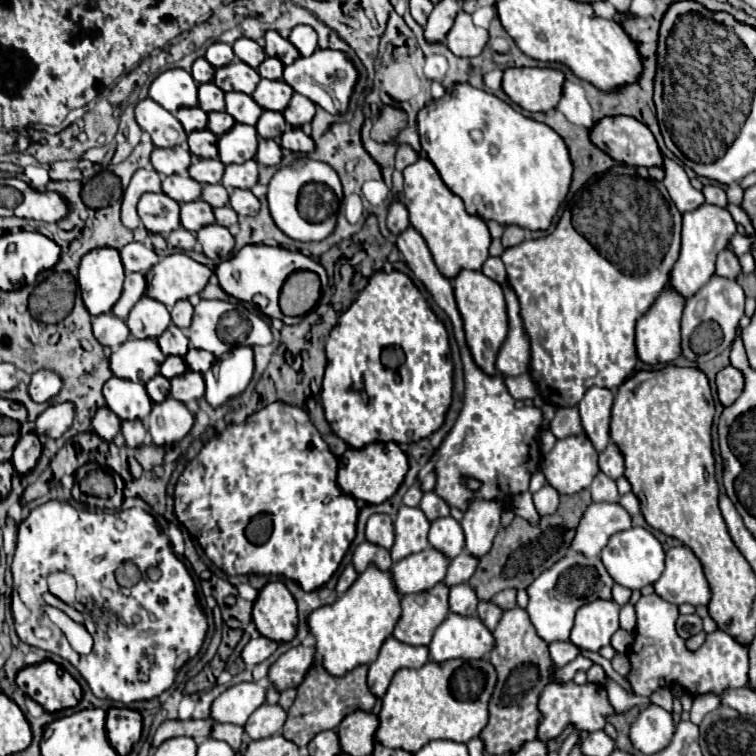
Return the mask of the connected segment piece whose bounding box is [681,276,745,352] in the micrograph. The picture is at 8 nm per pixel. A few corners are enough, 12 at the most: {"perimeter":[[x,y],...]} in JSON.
{"perimeter":[[713,276],[685,302],[681,346],[701,322],[717,322],[723,348],[737,336],[745,294]]}

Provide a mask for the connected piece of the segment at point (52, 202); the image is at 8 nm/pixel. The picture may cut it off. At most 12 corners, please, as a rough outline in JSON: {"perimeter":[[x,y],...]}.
{"perimeter":[[19,178],[5,184],[23,194],[15,216],[59,222],[71,204],[57,192],[37,192]]}

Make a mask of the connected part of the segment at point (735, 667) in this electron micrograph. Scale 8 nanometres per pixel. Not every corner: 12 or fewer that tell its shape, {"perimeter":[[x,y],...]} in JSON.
{"perimeter":[[635,604],[633,696],[747,686],[747,648],[726,632],[691,652],[677,606]]}

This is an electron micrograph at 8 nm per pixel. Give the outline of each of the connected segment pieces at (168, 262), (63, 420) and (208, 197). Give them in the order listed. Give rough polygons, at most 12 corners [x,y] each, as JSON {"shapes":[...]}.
{"shapes":[[[171,254],[147,274],[147,296],[169,310],[199,294],[211,270]],[[71,402],[51,404],[35,422],[41,438],[63,436],[75,418]],[[205,184],[201,198],[213,208],[229,204],[223,184]]]}

